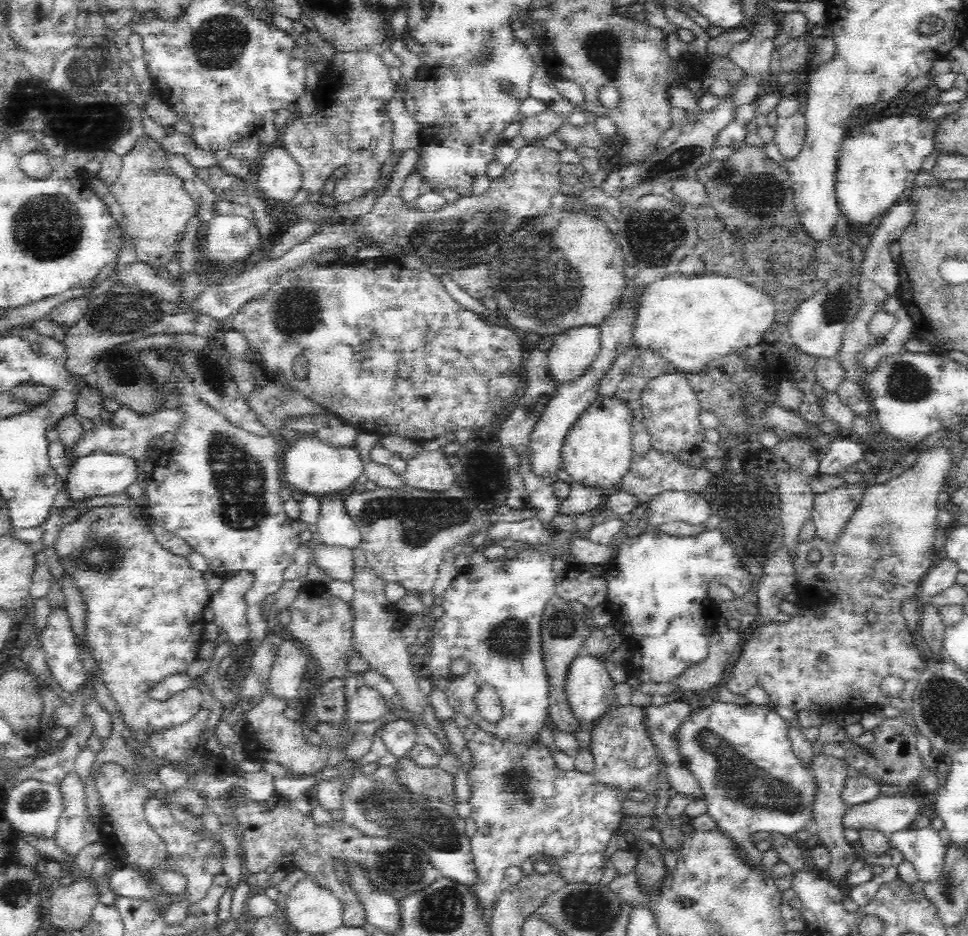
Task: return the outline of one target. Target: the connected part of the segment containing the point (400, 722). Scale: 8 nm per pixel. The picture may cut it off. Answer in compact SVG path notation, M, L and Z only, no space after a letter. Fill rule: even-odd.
M405 719L388 720L378 733L388 752L398 759L407 756L419 741L414 725Z

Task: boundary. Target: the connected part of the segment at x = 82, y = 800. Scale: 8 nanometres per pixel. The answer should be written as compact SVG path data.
M72 772L60 782L60 787L66 808L60 816L54 839L66 855L75 857L84 846L98 842L101 836L98 824L88 816L84 784L80 779Z

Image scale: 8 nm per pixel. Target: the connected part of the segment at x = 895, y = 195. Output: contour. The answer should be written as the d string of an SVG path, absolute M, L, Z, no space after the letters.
M892 115L882 120L858 122L852 128L849 127L847 137L840 148L839 172L836 177L839 210L849 224L867 224L871 227L876 225L885 212L896 204L903 191L913 187L914 178L920 174L922 161L927 157L933 157L936 127L942 119L943 117L930 120L915 115Z

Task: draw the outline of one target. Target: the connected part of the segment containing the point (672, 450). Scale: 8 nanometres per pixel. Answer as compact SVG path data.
M664 374L659 378L654 378L648 382L641 394L639 405L642 418L646 424L649 435L651 436L652 448L656 453L672 455L677 457L680 452L693 451L706 440L706 430L700 424L700 406L695 391L690 387L689 377L684 374Z

